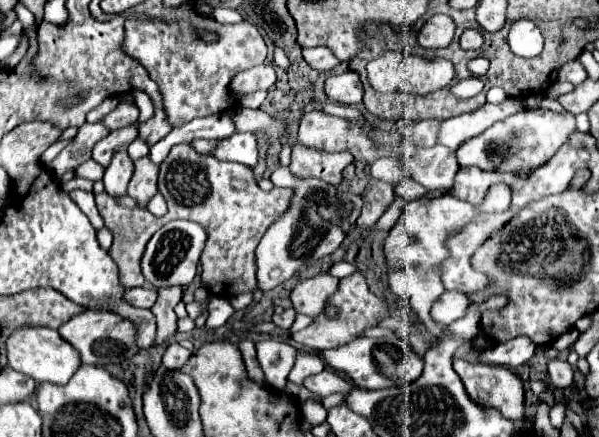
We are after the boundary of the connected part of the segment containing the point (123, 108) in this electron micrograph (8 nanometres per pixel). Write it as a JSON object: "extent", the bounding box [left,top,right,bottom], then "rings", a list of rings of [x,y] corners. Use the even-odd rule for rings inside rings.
{"extent":[103,100,139,130],"rings":[[[123,100],[111,114],[107,114],[103,118],[103,124],[109,130],[117,130],[117,128],[123,128],[123,126],[129,126],[129,124],[137,122],[137,118],[139,118],[139,108],[133,102]]]}

